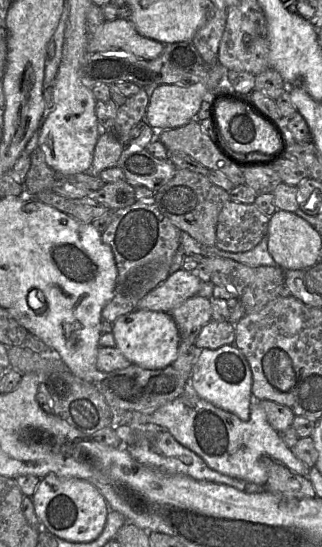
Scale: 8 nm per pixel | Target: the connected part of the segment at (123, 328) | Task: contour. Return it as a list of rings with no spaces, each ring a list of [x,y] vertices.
[[[135,309],[115,320],[113,335],[116,347],[131,364],[150,370],[172,365],[180,345],[177,326],[168,312]]]

